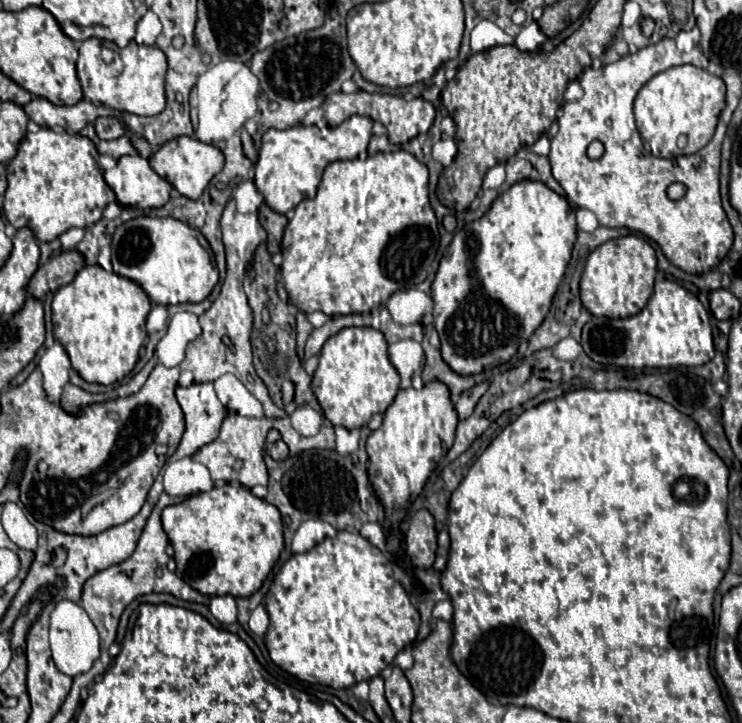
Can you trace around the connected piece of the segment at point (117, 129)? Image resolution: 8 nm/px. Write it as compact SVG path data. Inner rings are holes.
M100 117L94 121L94 127L96 127L96 135L106 141L112 141L112 139L118 139L124 135L122 123L114 117Z

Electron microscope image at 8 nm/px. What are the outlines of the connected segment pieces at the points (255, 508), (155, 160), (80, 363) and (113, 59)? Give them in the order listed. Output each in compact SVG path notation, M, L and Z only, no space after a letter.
M228 483L224 487L214 487L206 493L196 493L178 505L170 505L162 511L162 525L174 547L174 561L178 565L176 573L190 587L204 595L254 595L262 587L264 579L268 577L284 549L280 511L268 501L252 495L252 491L242 485Z
M178 137L174 141L164 143L152 157L150 157L150 167L164 177L180 195L188 199L198 199L202 191L208 187L210 179L224 167L224 155L220 149L214 145L202 143L194 137Z
M86 265L72 283L60 287L52 301L52 321L54 321L54 335L64 345L66 353L70 355L72 367L78 375L90 383L110 385L122 381L136 365L138 351L146 339L146 317L150 313L150 299L144 289L130 279L124 279L116 273L106 273L100 265Z
M92 37L82 43L76 67L84 99L134 115L158 115L164 111L166 55L158 47L130 41L128 47L120 49L112 41Z

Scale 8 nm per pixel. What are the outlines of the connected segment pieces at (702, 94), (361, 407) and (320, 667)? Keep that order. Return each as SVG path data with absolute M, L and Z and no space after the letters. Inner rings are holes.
M662 39L656 43L656 73L636 95L634 115L642 139L650 145L654 157L674 159L680 155L692 155L700 151L714 135L718 117L726 107L726 87L724 81L716 75L710 75L706 69L686 65L700 63L700 53L682 53L676 47L674 39ZM684 133L688 145L678 149L676 139Z
M348 327L336 333L326 341L326 345L320 351L320 363L312 377L312 391L318 395L318 403L326 415L326 419L336 427L364 427L374 413L384 413L390 403L394 401L398 389L400 389L400 375L396 375L396 369L392 367L388 353L386 353L386 339L380 331L372 327Z
M338 531L334 539L324 539L314 549L292 555L266 595L266 611L270 615L266 633L270 659L306 683L320 683L334 689L344 689L380 675L416 639L420 627L418 609L412 605L406 589L394 579L394 559L372 547L362 535L350 531Z

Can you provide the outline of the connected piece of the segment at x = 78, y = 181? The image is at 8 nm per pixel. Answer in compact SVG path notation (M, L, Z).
M42 127L38 133L26 133L16 157L8 165L8 189L2 207L6 221L16 229L28 227L38 241L54 241L72 227L94 225L102 219L104 207L112 201L112 191L104 183L98 157L94 143L78 133L56 133L48 127Z

